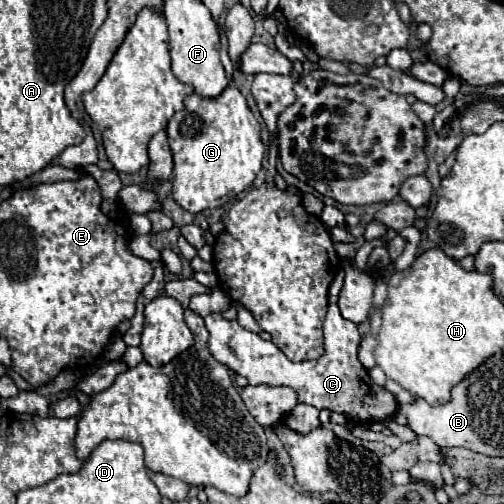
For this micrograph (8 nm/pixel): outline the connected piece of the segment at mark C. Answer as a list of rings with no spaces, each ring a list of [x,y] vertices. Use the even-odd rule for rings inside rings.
[[[338,275],[330,285],[330,305],[326,317],[326,353],[316,361],[290,361],[272,341],[264,341],[260,335],[244,329],[238,321],[224,319],[222,311],[210,313],[204,323],[210,333],[208,347],[216,361],[224,363],[234,373],[248,377],[250,385],[288,385],[298,391],[302,403],[314,405],[318,409],[342,411],[356,421],[384,421],[396,413],[396,399],[390,391],[378,387],[368,377],[368,371],[358,361],[358,329],[356,323],[344,319],[336,307],[336,297],[340,293],[344,277]]]

